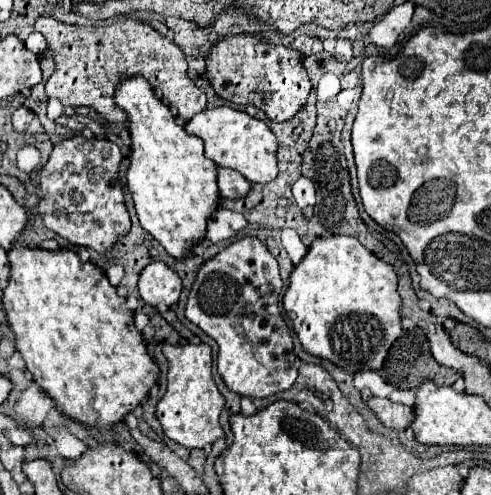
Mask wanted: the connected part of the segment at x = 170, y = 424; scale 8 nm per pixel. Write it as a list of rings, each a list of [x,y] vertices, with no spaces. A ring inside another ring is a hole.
[[[163,344],[163,354],[169,360],[167,392],[157,404],[157,418],[167,438],[185,448],[205,448],[223,438],[219,414],[225,406],[225,398],[219,394],[211,376],[211,346],[207,344]]]

